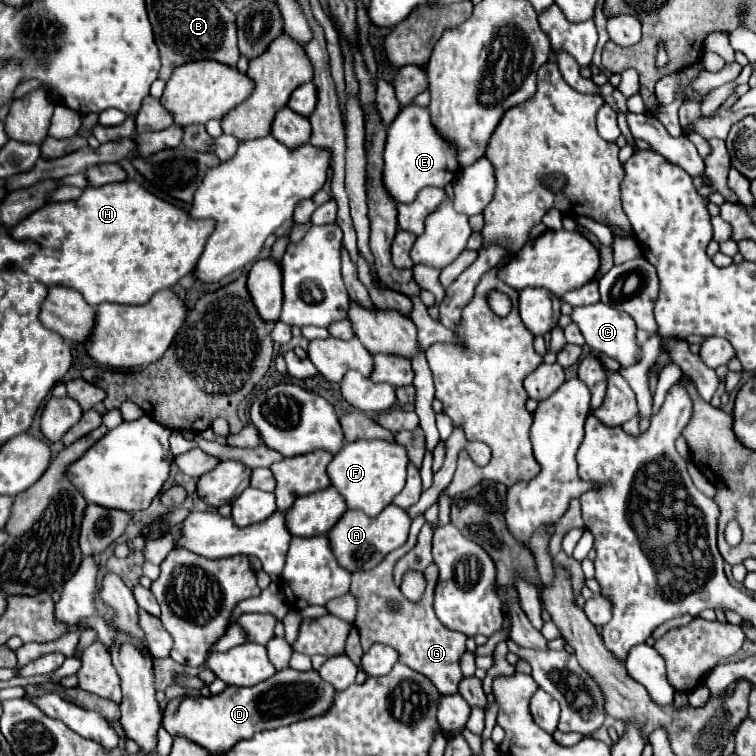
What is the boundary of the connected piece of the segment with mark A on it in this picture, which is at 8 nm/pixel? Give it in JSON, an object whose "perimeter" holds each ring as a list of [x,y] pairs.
{"perimeter":[[[388,505],[376,517],[368,517],[362,511],[348,509],[340,517],[340,521],[332,527],[328,537],[330,537],[332,551],[342,567],[346,567],[348,571],[358,571],[358,569],[366,571],[366,569],[374,569],[374,565],[378,565],[390,551],[402,547],[408,539],[408,531],[410,531],[408,513],[398,505]]]}

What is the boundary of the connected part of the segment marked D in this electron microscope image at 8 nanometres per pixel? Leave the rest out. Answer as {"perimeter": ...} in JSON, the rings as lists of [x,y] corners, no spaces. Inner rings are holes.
{"perimeter":[[[284,669],[278,671],[272,679],[266,679],[252,687],[226,687],[220,695],[172,699],[164,711],[162,725],[170,735],[182,733],[182,737],[198,741],[198,745],[204,745],[214,755],[222,753],[222,749],[230,749],[234,741],[252,737],[254,733],[320,717],[334,703],[334,695],[336,689],[326,683],[314,669]]]}

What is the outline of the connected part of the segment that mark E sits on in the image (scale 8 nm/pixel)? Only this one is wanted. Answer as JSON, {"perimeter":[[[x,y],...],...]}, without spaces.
{"perimeter":[[[414,103],[402,107],[394,123],[388,127],[384,159],[386,189],[390,189],[390,193],[394,193],[394,199],[400,203],[414,201],[418,191],[428,185],[444,189],[454,181],[460,167],[456,161],[456,147],[436,131],[430,119],[430,109]]]}

